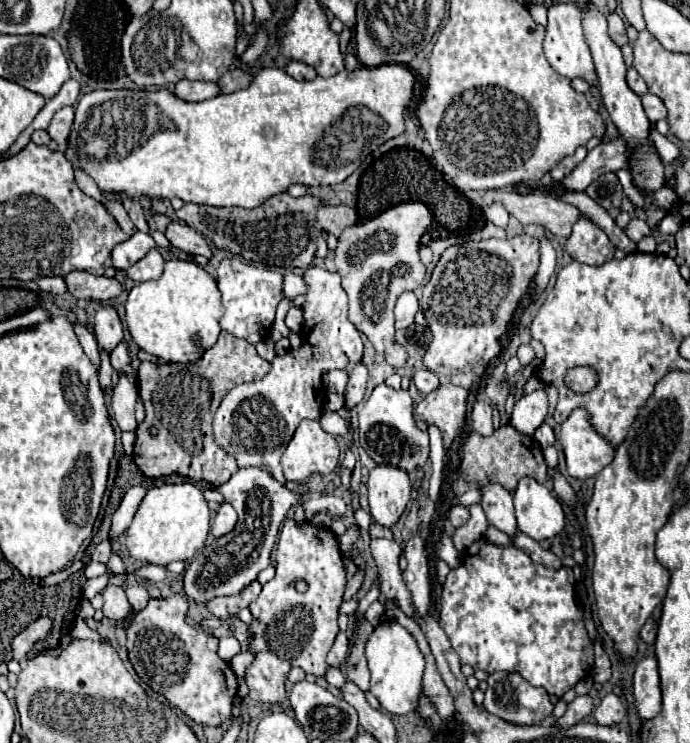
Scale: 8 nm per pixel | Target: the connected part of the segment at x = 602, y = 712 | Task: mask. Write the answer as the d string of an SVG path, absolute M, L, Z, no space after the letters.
M613 693L605 695L595 709L595 719L599 725L615 725L627 715L627 705Z

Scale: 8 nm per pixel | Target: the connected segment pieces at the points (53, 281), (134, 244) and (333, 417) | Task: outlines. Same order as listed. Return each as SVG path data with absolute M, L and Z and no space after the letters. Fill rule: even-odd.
M43 277L37 281L39 289L41 291L47 291L47 293L55 293L55 295L61 295L67 291L67 285L65 285L65 279L63 277Z
M137 231L127 241L119 243L113 249L113 267L115 269L129 269L133 263L137 263L141 257L147 255L149 249L155 247L155 239L143 231Z
M323 411L323 415L321 415L319 423L321 423L323 431L327 431L329 435L339 437L339 435L347 435L347 433L349 433L349 429L347 429L345 421L343 421L335 411Z

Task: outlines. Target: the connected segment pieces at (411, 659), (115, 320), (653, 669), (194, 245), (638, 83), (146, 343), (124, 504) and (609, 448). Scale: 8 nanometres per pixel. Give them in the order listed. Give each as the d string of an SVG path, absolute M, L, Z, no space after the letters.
M393 619L383 621L381 625L375 627L373 635L367 639L367 661L371 671L369 691L377 697L381 709L385 709L391 715L405 715L413 711L421 691L421 677L425 667L423 655L413 635Z
M103 307L97 311L95 323L93 323L93 333L97 339L99 351L111 353L117 347L117 343L123 339L123 329L121 329L119 315L113 307Z
M645 657L637 663L633 676L633 696L639 717L643 721L653 719L661 711L661 687L657 673L657 659Z
M169 223L167 225L167 231L165 231L165 237L171 241L173 247L181 249L181 251L187 251L187 253L195 253L195 255L205 255L205 257L211 257L211 247L209 243L195 231L191 229L189 225L185 223Z
M633 67L627 69L627 85L629 85L637 95L645 95L645 93L647 93L647 85L645 85L643 77L641 77Z
M171 257L165 261L165 271L155 281L137 283L129 291L125 303L127 329L133 341L167 363L191 363L197 361L207 349L211 349L221 333L219 319L223 317L223 301L215 279L197 263Z
M135 485L135 487L131 487L131 489L125 493L119 509L117 509L117 511L113 513L113 517L111 517L109 541L115 539L117 535L123 535L123 533L129 529L129 525L131 525L131 521L133 521L133 515L135 515L135 511L137 511L141 499L145 497L145 493L147 493L147 489L145 489L143 485Z
M575 409L569 415L569 419L561 425L559 441L565 451L567 471L577 479L597 475L613 461L615 455L613 445L593 431L585 409Z

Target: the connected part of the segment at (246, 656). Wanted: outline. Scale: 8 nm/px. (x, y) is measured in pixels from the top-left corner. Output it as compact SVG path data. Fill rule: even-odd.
M241 651L239 655L235 655L233 659L231 659L231 669L235 671L235 675L237 675L237 679L239 679L239 685L243 685L245 681L245 669L253 663L253 659L255 659L255 653L251 653L251 651Z

